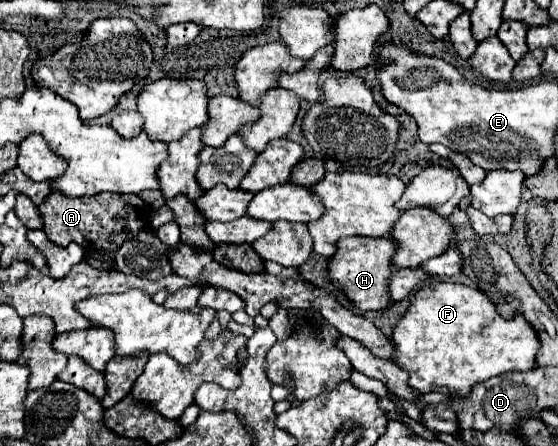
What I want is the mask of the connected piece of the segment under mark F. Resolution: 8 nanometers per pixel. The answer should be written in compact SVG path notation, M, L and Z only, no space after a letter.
M430 281L412 297L408 313L394 327L392 341L396 345L394 363L408 371L408 385L412 389L420 393L436 391L458 397L468 397L474 385L484 383L490 377L508 371L532 371L536 367L536 353L540 349L538 333L534 333L532 325L522 317L522 313L516 313L512 319L504 319L486 291L462 283L444 281Z

